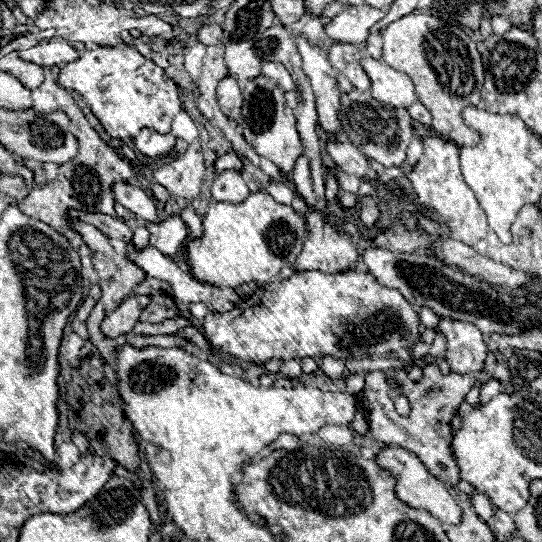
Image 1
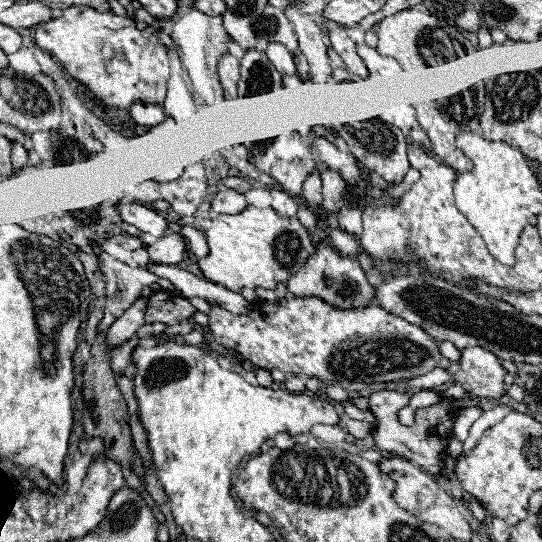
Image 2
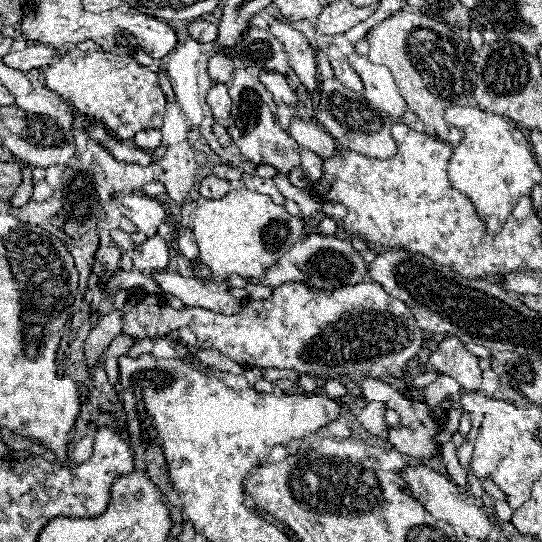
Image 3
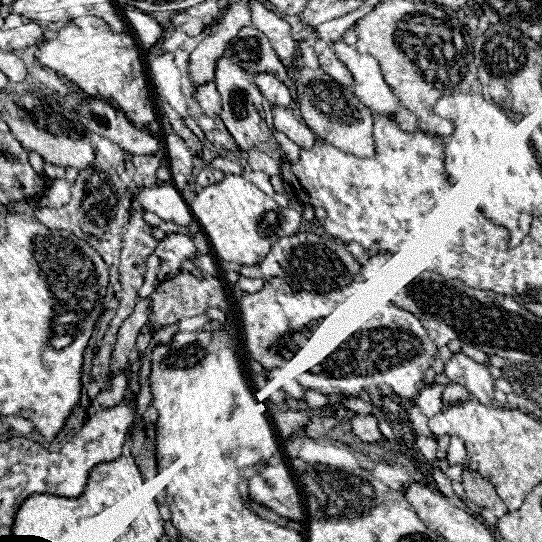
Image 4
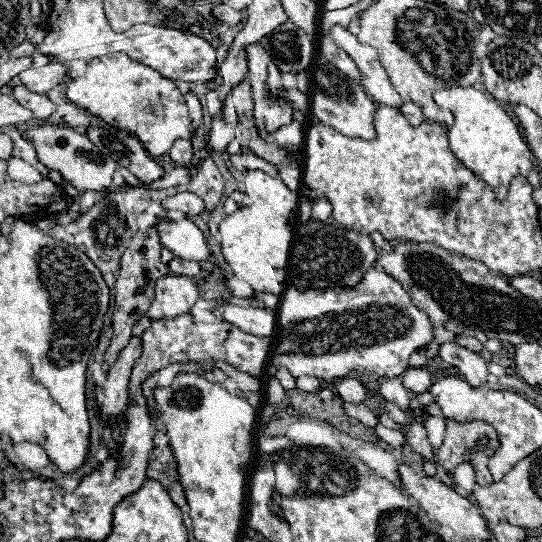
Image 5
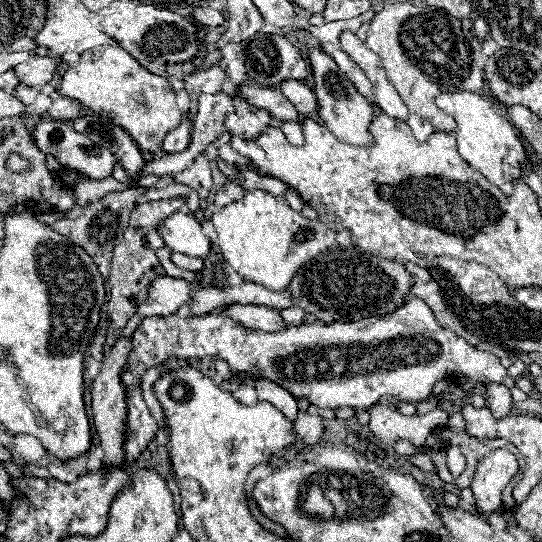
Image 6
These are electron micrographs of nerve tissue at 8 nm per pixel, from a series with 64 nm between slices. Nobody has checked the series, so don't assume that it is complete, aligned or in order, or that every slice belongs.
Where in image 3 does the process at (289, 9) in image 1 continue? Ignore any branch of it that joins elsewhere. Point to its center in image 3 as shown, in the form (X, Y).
(295, 5)

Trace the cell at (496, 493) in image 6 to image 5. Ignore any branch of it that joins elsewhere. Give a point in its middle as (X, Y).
(464, 475)

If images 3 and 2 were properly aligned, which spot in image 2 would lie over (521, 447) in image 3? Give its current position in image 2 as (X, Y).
(515, 462)

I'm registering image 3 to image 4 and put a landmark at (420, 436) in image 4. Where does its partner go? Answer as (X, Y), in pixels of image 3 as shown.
(430, 428)

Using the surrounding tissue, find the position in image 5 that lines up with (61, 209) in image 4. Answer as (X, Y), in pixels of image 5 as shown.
(68, 223)

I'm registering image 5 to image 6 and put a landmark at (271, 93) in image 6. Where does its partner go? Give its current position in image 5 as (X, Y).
(292, 88)

